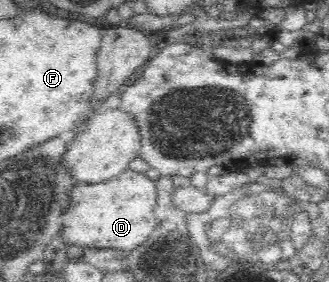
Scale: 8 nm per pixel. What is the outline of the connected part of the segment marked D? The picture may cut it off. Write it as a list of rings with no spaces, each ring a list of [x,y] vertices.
[[[130,167],[119,176],[101,182],[81,182],[73,188],[71,210],[62,215],[63,235],[67,244],[77,244],[83,248],[95,246],[132,251],[143,244],[156,227],[154,208],[157,201],[156,182]]]

